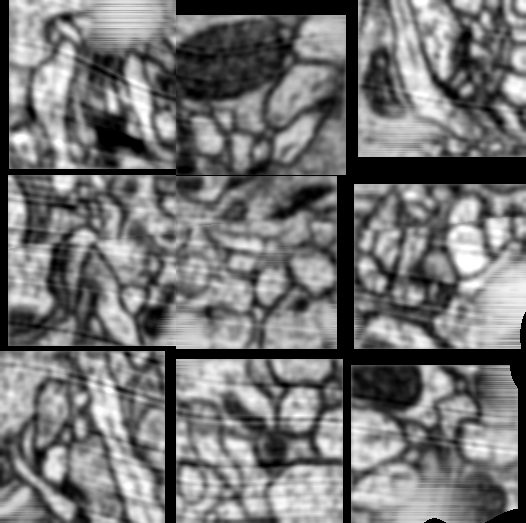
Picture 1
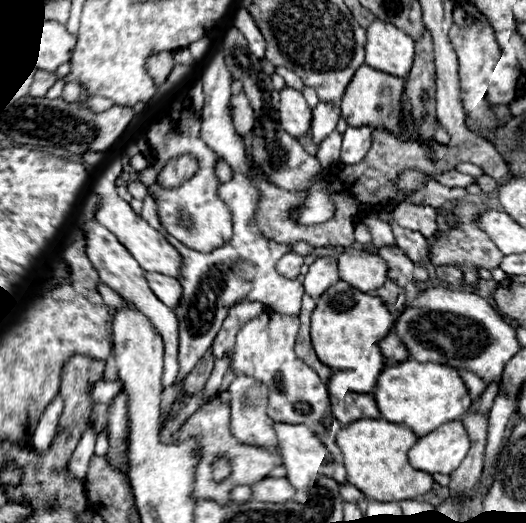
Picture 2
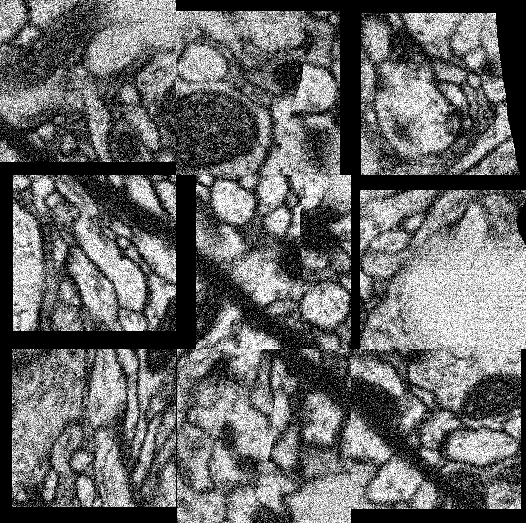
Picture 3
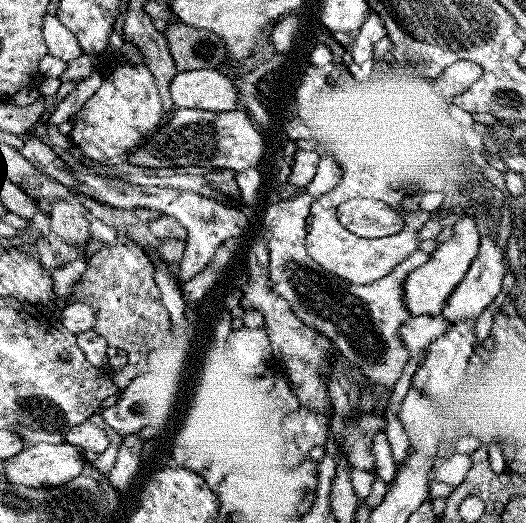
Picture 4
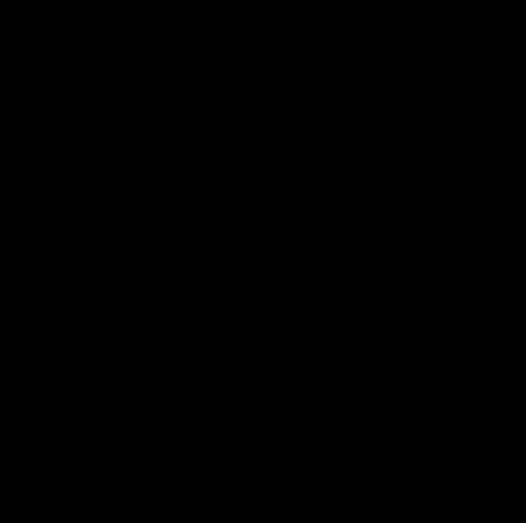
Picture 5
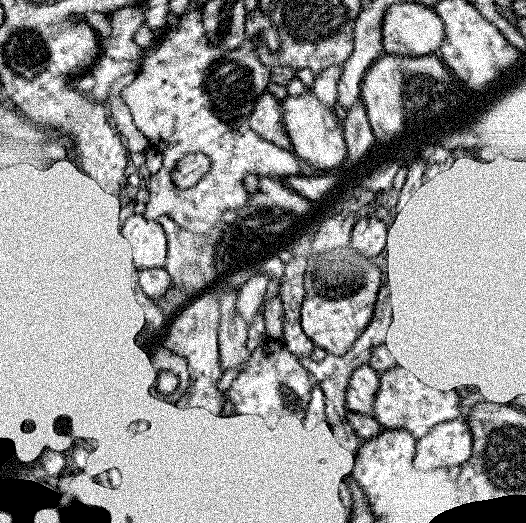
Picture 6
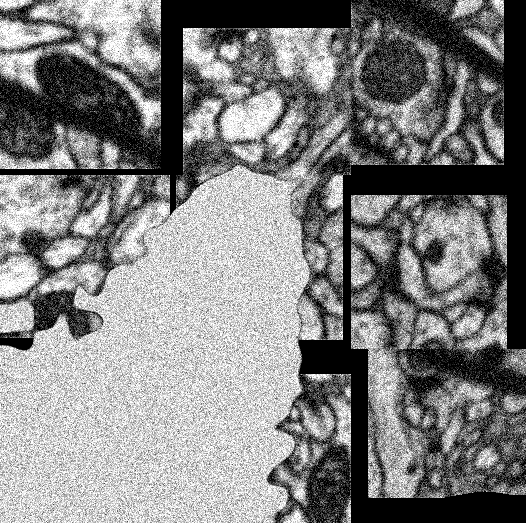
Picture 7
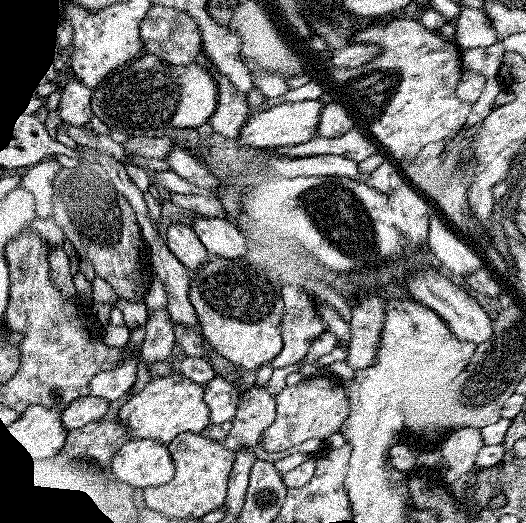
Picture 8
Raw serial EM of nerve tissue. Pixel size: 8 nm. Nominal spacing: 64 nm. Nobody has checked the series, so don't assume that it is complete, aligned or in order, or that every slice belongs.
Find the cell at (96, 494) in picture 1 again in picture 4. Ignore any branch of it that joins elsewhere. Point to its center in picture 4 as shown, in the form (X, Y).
(420, 521)

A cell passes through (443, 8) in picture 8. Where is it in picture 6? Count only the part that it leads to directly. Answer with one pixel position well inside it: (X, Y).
(157, 8)

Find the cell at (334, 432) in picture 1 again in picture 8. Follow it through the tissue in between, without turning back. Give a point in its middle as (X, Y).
(165, 408)

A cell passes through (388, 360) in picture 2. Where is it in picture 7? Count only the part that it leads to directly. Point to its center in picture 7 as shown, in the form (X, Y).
(165, 187)

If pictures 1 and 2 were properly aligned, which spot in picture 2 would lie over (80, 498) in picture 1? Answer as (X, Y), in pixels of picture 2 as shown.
(98, 509)

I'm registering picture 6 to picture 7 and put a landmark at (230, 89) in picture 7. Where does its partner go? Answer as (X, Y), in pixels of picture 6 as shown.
(154, 204)

